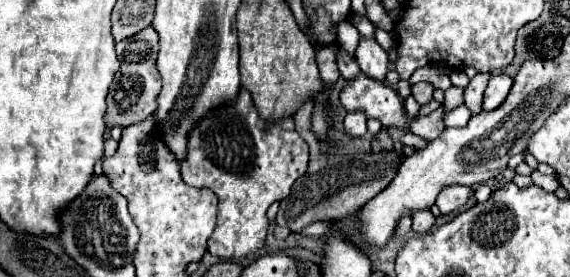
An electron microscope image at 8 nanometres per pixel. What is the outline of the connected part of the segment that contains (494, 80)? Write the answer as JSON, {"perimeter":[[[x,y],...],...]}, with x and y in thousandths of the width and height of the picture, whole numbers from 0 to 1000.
{"perimeter":[[[888,260],[860,267],[860,296],[856,296],[853,325],[849,325],[849,383],[846,383],[846,397],[874,390],[888,361],[898,296],[902,296],[902,282],[891,274]]]}

